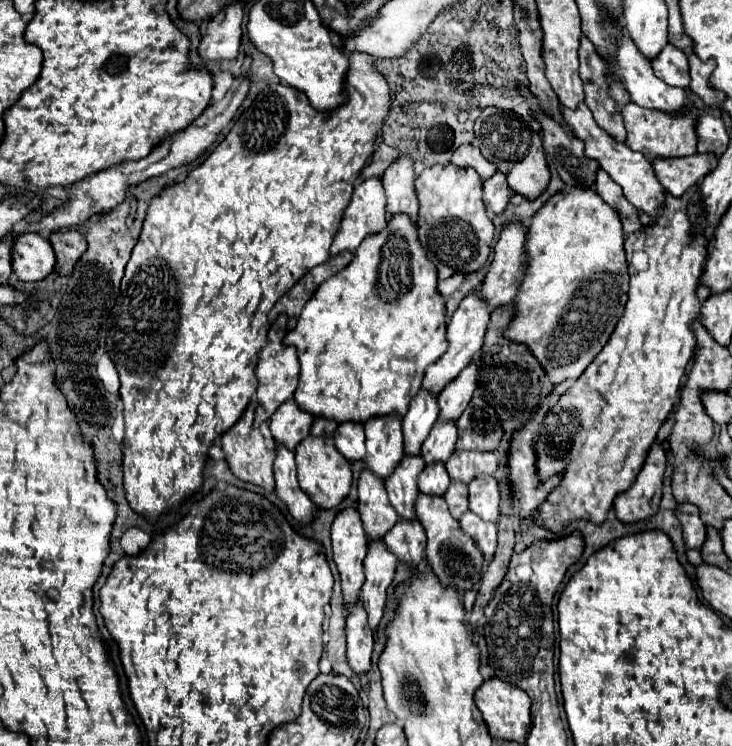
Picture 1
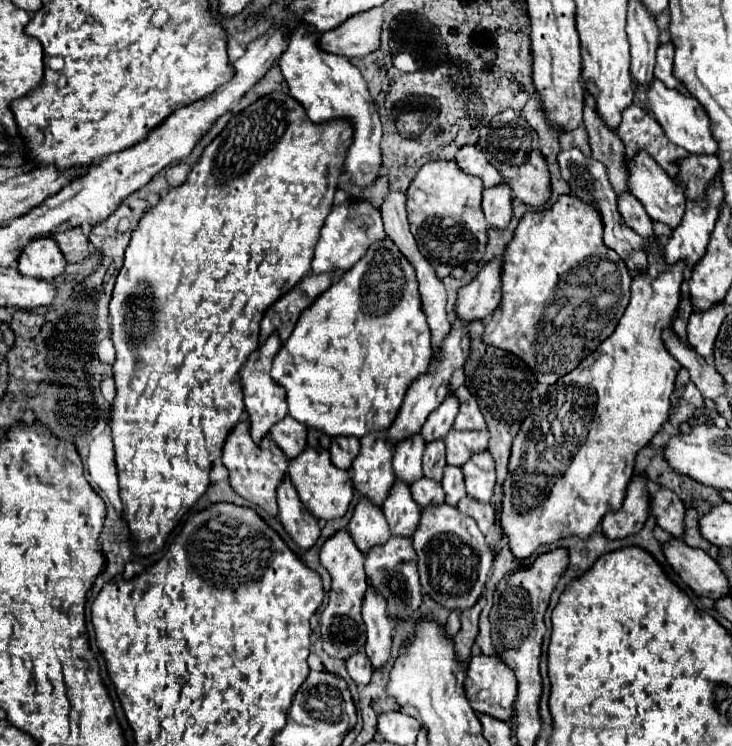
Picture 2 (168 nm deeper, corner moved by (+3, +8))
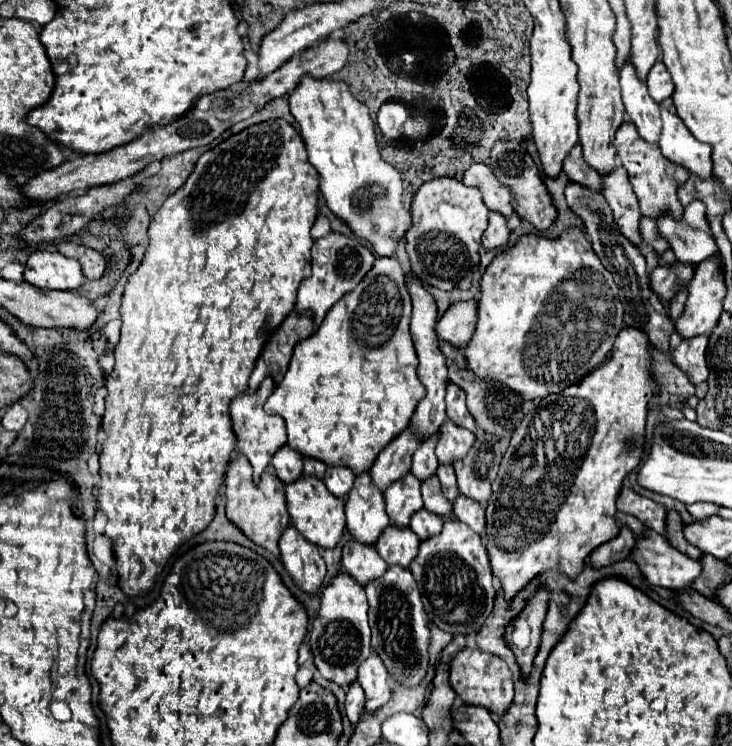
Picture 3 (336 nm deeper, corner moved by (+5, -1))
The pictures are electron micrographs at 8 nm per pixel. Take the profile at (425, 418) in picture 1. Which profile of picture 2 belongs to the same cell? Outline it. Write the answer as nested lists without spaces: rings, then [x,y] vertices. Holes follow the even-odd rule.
[[[421,432],[397,442],[395,454],[393,454],[393,470],[397,480],[413,484],[417,478],[423,476],[421,472],[423,448],[425,448],[425,442],[421,440]]]

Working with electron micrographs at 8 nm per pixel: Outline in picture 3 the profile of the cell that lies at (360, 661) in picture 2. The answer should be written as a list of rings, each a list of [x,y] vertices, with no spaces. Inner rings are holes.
[[[353,683],[347,689],[347,697],[345,697],[345,715],[351,721],[351,727],[357,727],[357,721],[363,715],[363,689],[359,683]]]

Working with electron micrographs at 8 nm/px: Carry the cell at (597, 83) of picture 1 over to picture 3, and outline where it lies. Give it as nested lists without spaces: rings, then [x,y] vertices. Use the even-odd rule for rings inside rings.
[[[619,165],[615,167],[609,175],[603,177],[603,197],[607,199],[611,211],[613,211],[613,219],[617,229],[635,245],[641,247],[643,239],[639,233],[639,205],[637,205],[637,197],[629,185],[629,177],[627,171]]]

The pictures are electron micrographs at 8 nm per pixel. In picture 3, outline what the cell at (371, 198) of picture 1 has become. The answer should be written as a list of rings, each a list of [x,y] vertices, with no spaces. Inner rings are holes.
[[[331,233],[331,235],[321,237],[319,241],[315,241],[311,249],[311,269],[313,271],[309,277],[301,281],[295,307],[299,309],[299,313],[303,313],[303,309],[311,309],[311,313],[315,313],[315,327],[319,327],[327,311],[339,299],[343,299],[347,293],[355,289],[355,285],[367,275],[373,263],[375,263],[375,257],[371,249],[365,247],[359,239],[353,239],[341,233]]]

